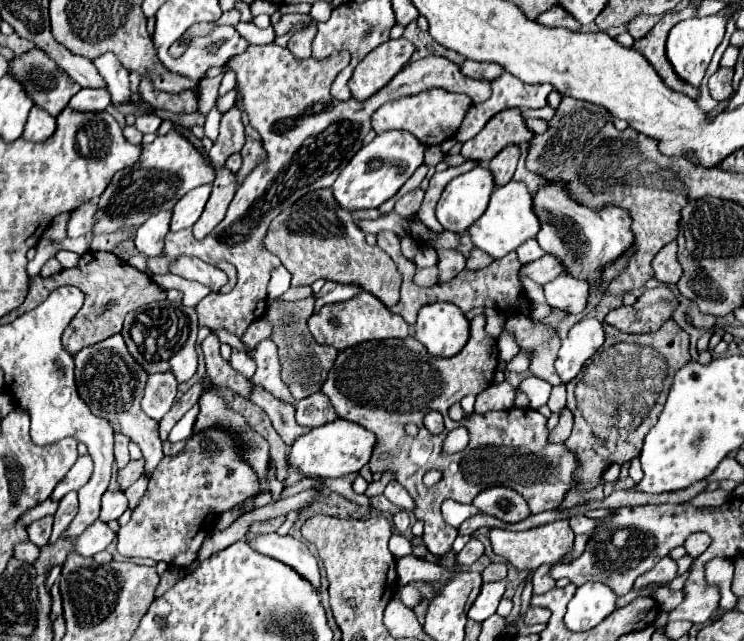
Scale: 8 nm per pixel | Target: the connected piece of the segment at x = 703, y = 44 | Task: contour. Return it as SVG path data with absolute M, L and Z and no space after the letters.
M713 14L707 18L691 18L691 20L683 20L679 24L675 24L667 36L667 44L665 44L665 56L671 62L675 74L689 86L699 88L705 70L713 58L715 48L721 44L723 34L725 34L725 24L727 18L723 14Z

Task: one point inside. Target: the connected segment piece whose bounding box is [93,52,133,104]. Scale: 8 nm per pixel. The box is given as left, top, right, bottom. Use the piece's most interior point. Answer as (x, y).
(117, 78)

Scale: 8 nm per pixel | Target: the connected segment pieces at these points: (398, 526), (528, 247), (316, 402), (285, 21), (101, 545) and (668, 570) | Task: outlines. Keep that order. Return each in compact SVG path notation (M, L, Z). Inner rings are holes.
M399 512L399 514L393 516L393 530L395 532L399 532L399 534L407 532L409 524L411 524L411 520L409 520L409 514L407 512Z
M531 238L531 240L527 240L523 246L517 248L517 254L519 254L519 262L525 266L525 264L529 264L529 262L533 262L533 260L543 258L545 252L543 252L541 246L537 244L537 240Z
M315 392L297 402L297 422L301 426L315 428L315 426L333 422L335 418L337 418L337 414L323 392Z
M286 14L277 24L273 25L273 28L275 35L279 37L291 31L292 27L304 26L309 23L317 24L308 14Z
M95 520L77 540L75 540L75 550L81 556L95 556L97 552L105 550L111 540L115 538L115 532L101 520Z
M669 556L665 558L665 560L661 560L659 564L655 564L649 572L645 572L637 582L635 582L635 586L637 588L645 588L645 586L649 586L649 584L653 584L653 582L671 582L673 578L675 578L675 574L677 574L677 562L673 562Z

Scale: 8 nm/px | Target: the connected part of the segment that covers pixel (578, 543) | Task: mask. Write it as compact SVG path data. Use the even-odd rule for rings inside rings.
M588 534L577 535L575 537L575 546L573 546L572 551L568 553L562 561L571 562L575 558L579 557L584 552L588 541Z

